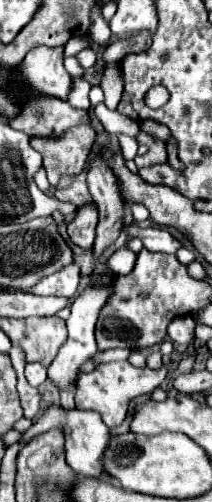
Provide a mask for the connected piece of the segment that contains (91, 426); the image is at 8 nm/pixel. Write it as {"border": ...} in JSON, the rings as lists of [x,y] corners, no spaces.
{"border":[[[51,406],[39,420],[23,433],[21,444],[29,442],[33,436],[47,432],[51,428],[61,428],[65,434],[65,450],[67,450],[67,464],[75,470],[77,476],[83,478],[99,478],[99,480],[111,480],[111,476],[103,470],[103,454],[111,442],[109,428],[103,424],[99,414],[95,412],[83,412],[83,410],[63,410]]]}

